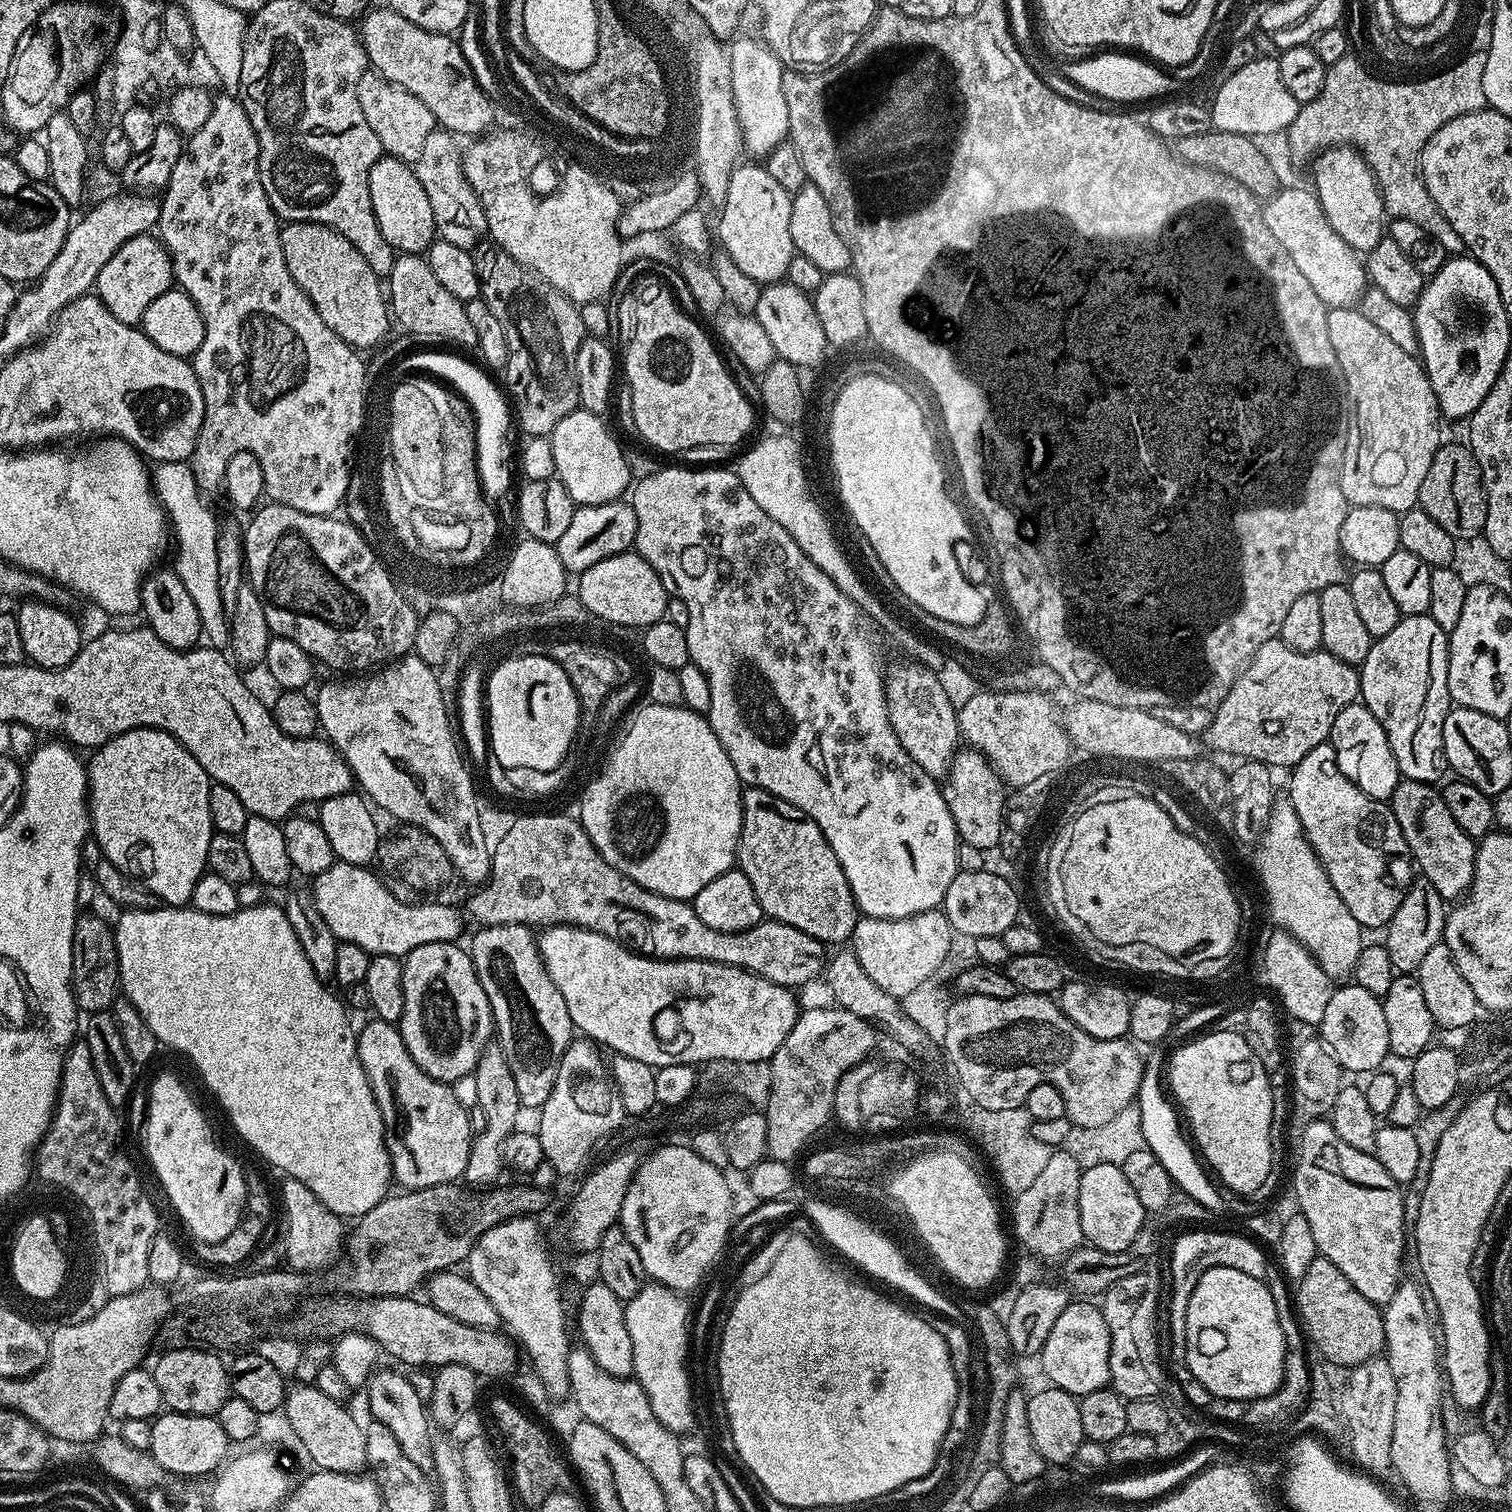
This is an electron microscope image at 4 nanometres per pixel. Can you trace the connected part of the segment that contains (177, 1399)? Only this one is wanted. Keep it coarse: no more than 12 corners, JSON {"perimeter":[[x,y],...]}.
{"perimeter":[[172,1346],[151,1369],[173,1412],[213,1415],[230,1395],[225,1361]]}

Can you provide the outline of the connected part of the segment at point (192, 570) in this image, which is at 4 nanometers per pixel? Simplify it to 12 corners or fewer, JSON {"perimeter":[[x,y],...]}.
{"perimeter":[[191,463],[151,469],[175,574],[217,650],[230,644],[220,532]]}

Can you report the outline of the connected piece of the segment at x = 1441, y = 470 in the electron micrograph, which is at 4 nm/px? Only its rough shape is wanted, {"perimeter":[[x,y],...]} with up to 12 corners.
{"perimeter":[[1441,443],[1418,504],[1455,540],[1488,509],[1467,443]]}

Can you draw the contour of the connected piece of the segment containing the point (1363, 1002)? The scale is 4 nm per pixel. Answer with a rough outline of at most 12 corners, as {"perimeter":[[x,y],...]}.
{"perimeter":[[1344,982],[1318,1031],[1345,1073],[1389,1059],[1381,997]]}

